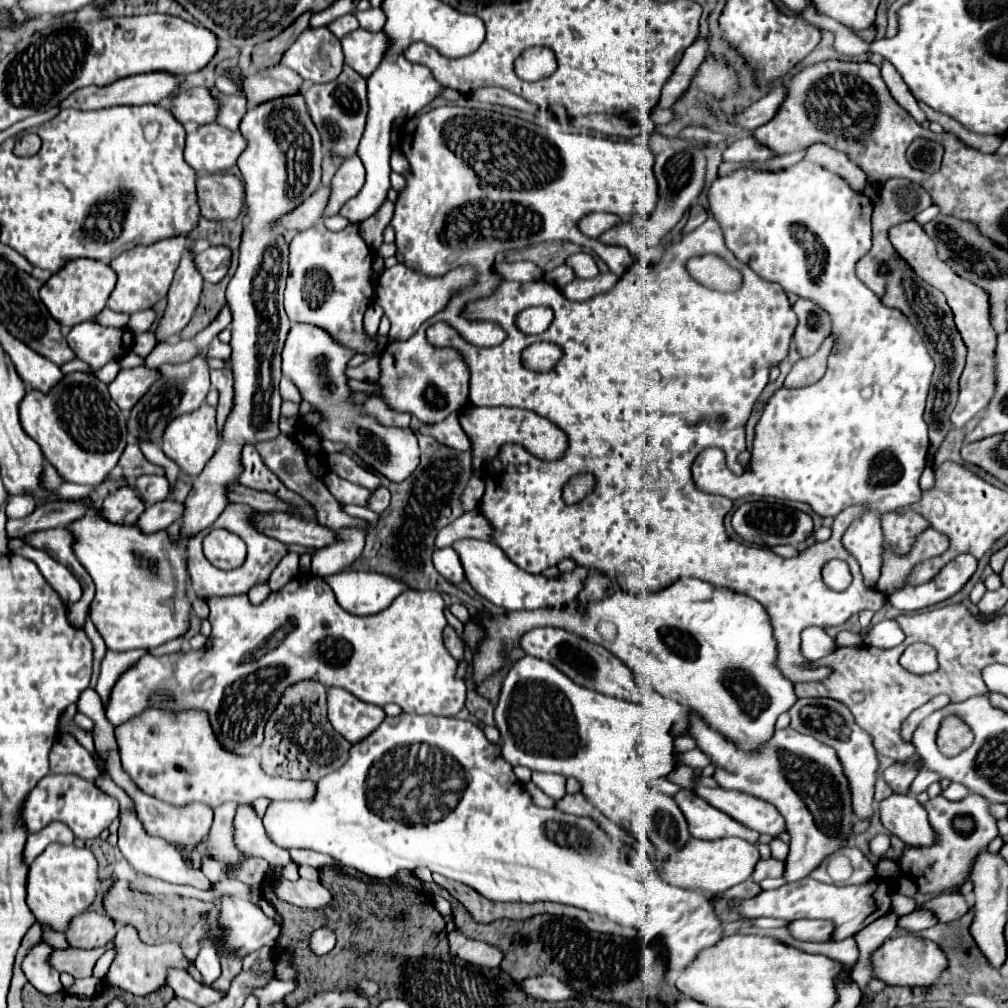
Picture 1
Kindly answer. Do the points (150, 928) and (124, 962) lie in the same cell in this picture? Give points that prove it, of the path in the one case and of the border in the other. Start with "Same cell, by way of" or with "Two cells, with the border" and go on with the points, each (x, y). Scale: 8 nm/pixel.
Two cells, with the border (118, 929), (128, 925), (133, 926), (133, 928), (137, 929), (139, 938), (145, 944), (157, 945), (174, 942), (181, 947), (182, 953)

